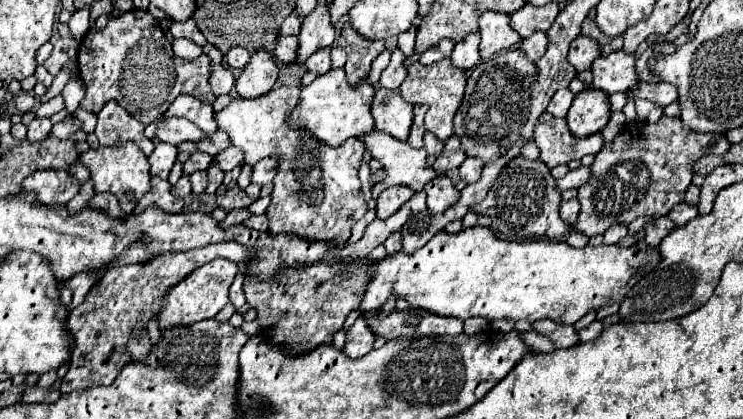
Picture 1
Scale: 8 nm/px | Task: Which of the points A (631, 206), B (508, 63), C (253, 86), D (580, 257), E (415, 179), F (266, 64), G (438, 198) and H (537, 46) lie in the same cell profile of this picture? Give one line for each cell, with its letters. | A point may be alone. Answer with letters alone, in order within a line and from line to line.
A
B
C F
D
E
G
H

